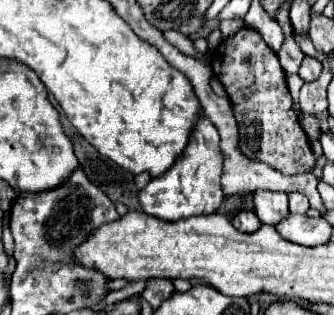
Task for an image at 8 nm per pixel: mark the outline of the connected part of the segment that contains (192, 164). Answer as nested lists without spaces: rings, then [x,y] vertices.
[[[203,117],[197,123],[183,157],[167,173],[151,179],[149,185],[139,193],[141,209],[147,215],[163,221],[179,221],[193,215],[215,213],[225,199],[219,185],[221,167],[223,167],[223,155],[219,149],[219,133],[215,125],[207,117]]]

